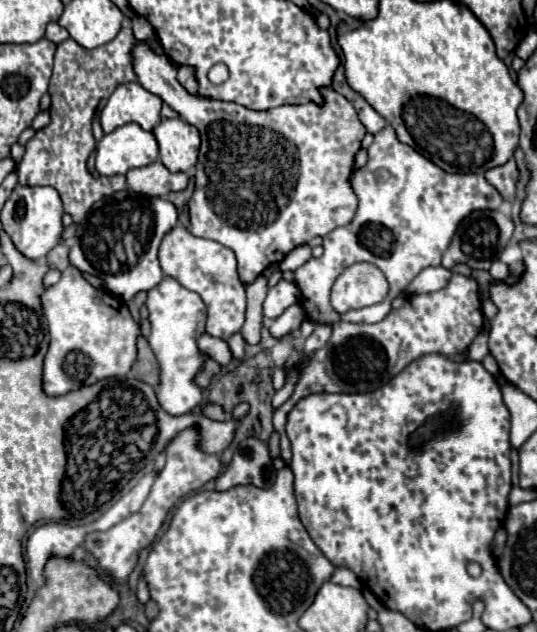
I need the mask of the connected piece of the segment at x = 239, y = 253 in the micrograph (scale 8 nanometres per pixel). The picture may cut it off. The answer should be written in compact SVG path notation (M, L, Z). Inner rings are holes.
M138 42L132 46L132 66L138 84L162 98L180 118L198 128L202 136L200 156L196 164L196 188L190 208L190 232L200 238L208 238L224 244L236 254L238 274L244 284L252 282L270 264L278 264L292 248L306 244L314 236L326 236L338 226L346 226L356 212L358 200L348 184L354 168L354 156L360 150L360 142L366 134L354 106L338 92L322 90L324 106L278 106L264 112L252 112L234 102L220 102L202 96L190 96L176 80L178 68L166 54L158 56L148 44Z

